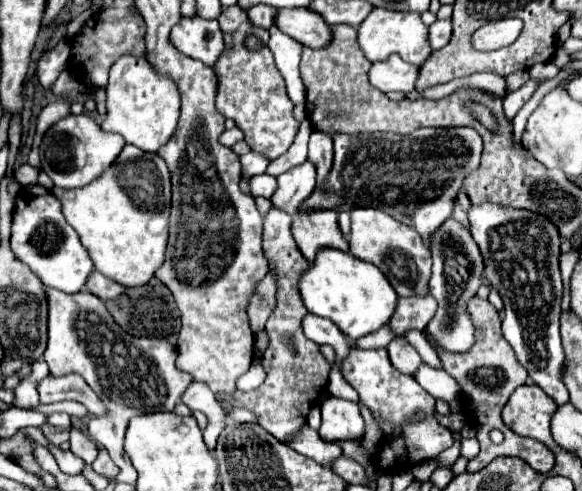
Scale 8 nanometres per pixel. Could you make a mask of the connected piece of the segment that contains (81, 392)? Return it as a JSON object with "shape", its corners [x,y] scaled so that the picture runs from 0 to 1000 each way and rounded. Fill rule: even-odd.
{"shape":[[[131,762],[117,766],[79,766],[65,778],[69,819],[89,823],[107,815],[131,815],[151,831],[155,843],[179,843],[179,827],[172,823],[172,811],[158,798],[158,790]]]}

